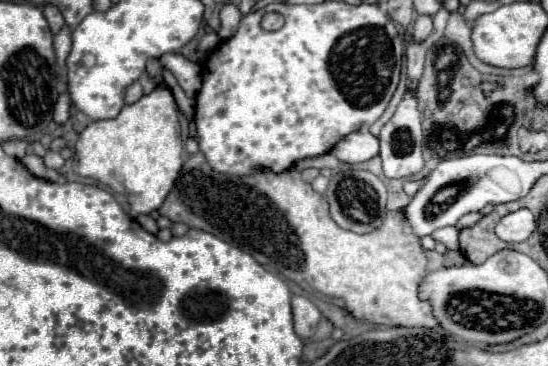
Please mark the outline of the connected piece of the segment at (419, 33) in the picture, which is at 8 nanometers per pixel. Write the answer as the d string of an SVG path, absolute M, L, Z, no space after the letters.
M419 16L415 20L415 24L413 24L413 32L411 34L415 36L415 40L423 42L431 34L431 30L433 30L433 18L431 16Z

